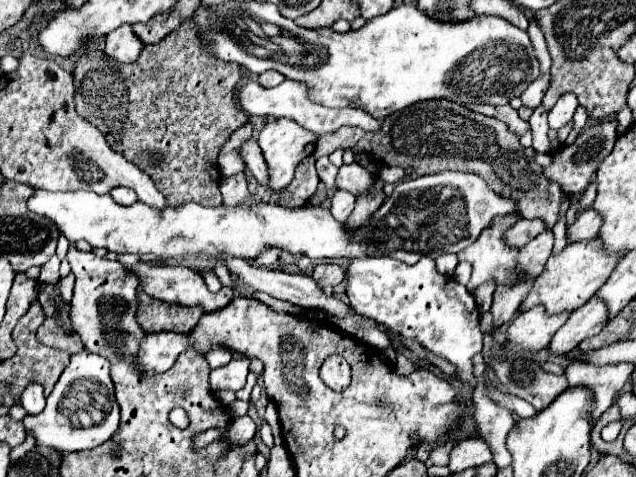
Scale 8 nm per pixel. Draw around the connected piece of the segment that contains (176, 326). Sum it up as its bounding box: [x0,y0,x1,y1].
[136,292,202,334]

